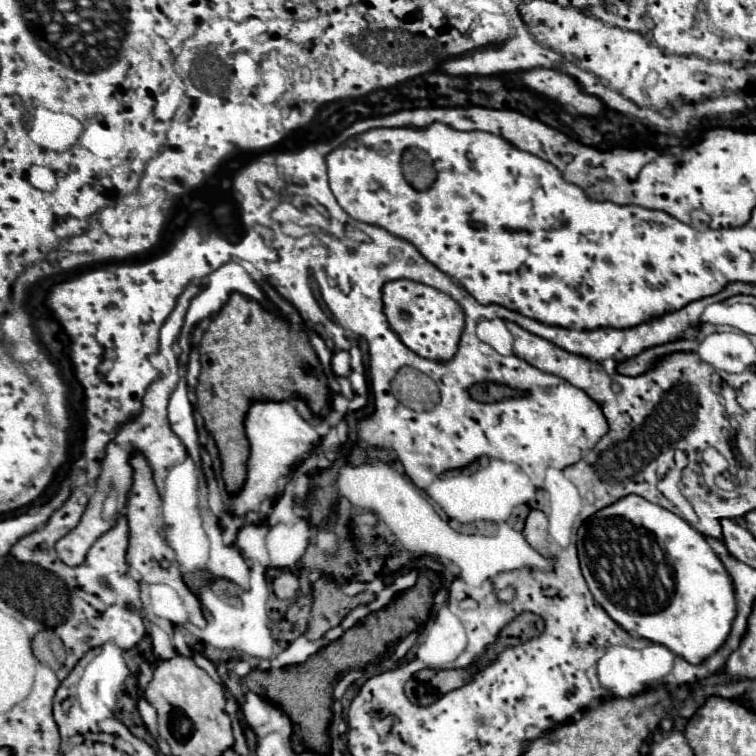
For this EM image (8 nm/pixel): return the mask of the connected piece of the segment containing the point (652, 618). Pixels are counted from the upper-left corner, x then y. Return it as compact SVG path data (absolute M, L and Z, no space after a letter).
M640 495L618 499L582 523L578 529L578 557L594 599L628 633L662 643L688 663L702 663L726 641L736 617L732 579L706 537L668 509L640 499Z

